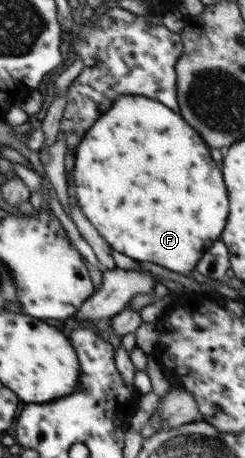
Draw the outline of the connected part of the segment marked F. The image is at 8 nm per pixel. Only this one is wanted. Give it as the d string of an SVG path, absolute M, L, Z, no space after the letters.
M120 96L120 98L116 98L112 108L94 122L94 126L88 130L84 142L76 148L74 182L76 182L76 196L78 196L78 204L80 204L82 212L88 216L88 220L96 226L96 230L104 236L104 240L116 252L122 252L122 254L138 260L138 262L154 262L154 264L166 266L166 268L190 278L193 278L192 270L194 270L196 262L200 260L200 256L204 254L204 250L208 250L212 246L212 242L220 238L220 232L224 230L226 216L228 216L228 192L226 192L226 186L222 180L222 170L212 160L208 146L204 150L204 140L174 110L170 110L164 104L154 102L150 98L142 98L142 96Z

